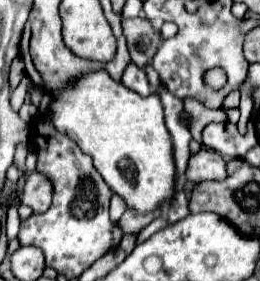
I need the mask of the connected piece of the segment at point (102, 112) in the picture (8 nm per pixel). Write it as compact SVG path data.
M96 71L76 79L68 89L54 93L46 119L94 159L96 169L106 179L112 193L120 195L128 209L152 213L174 197L174 145L164 125L164 107L158 91L142 97L110 79L106 71Z

